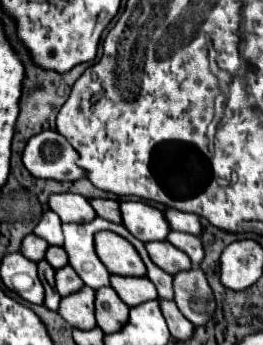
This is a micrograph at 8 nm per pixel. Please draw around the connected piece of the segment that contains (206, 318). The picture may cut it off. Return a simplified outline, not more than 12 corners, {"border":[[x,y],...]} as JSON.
{"border":[[201,267],[179,271],[175,303],[203,327],[217,301]]}

